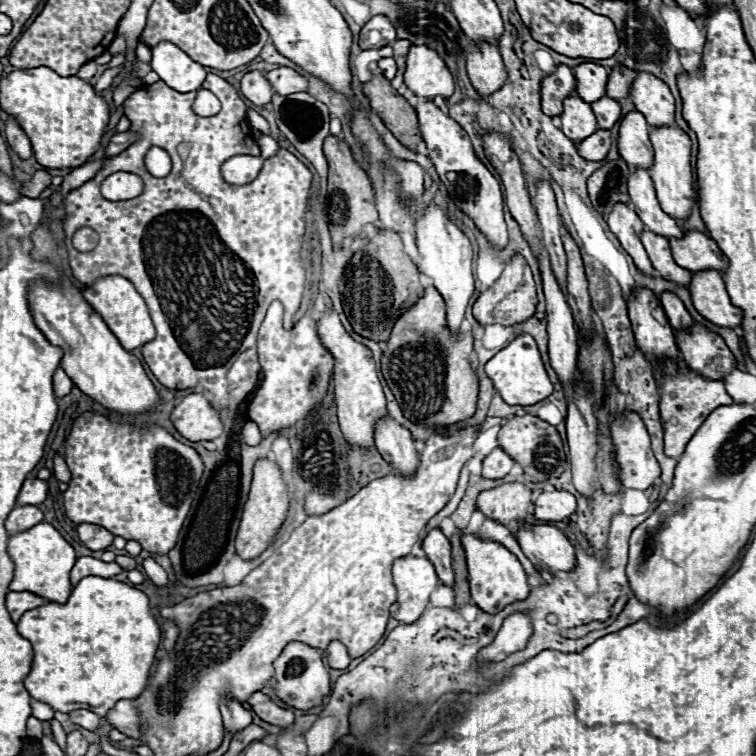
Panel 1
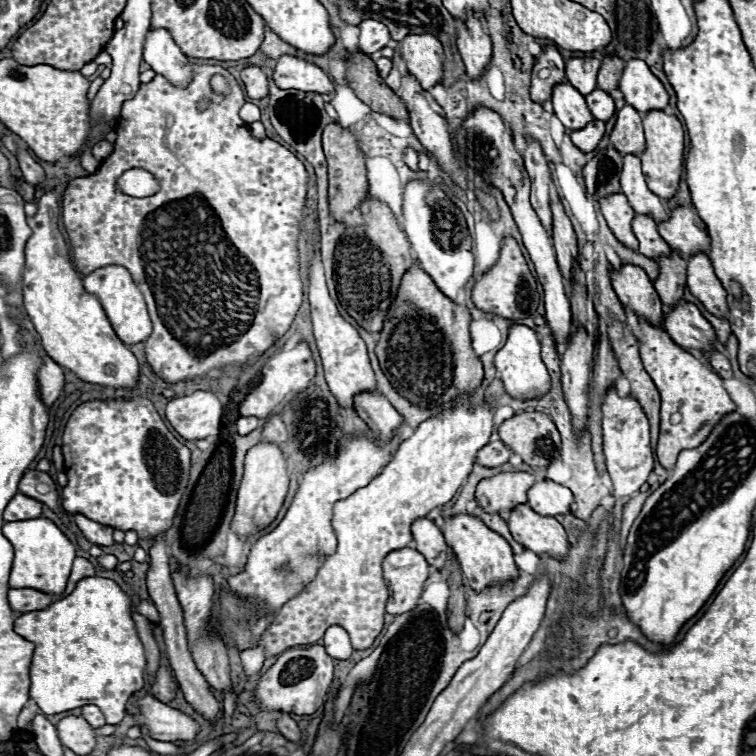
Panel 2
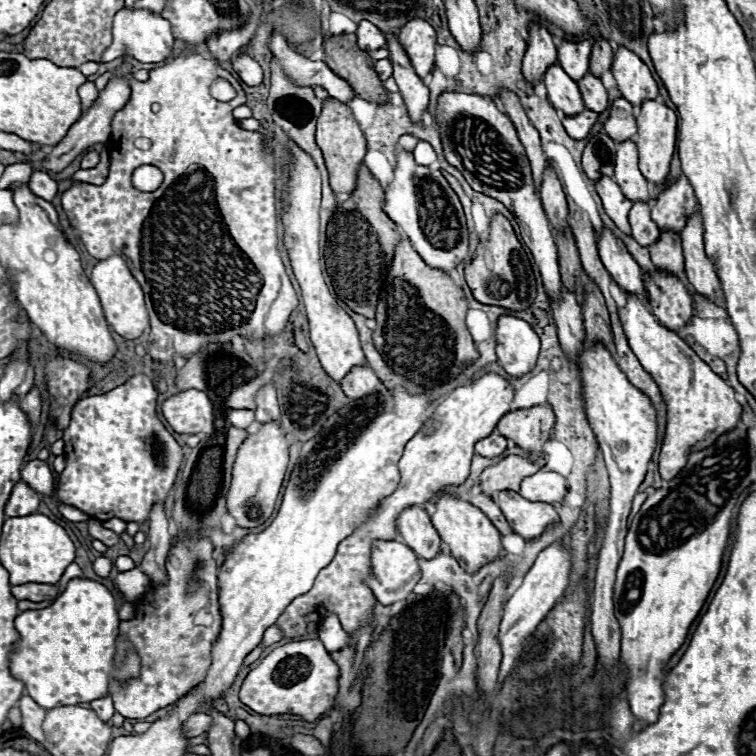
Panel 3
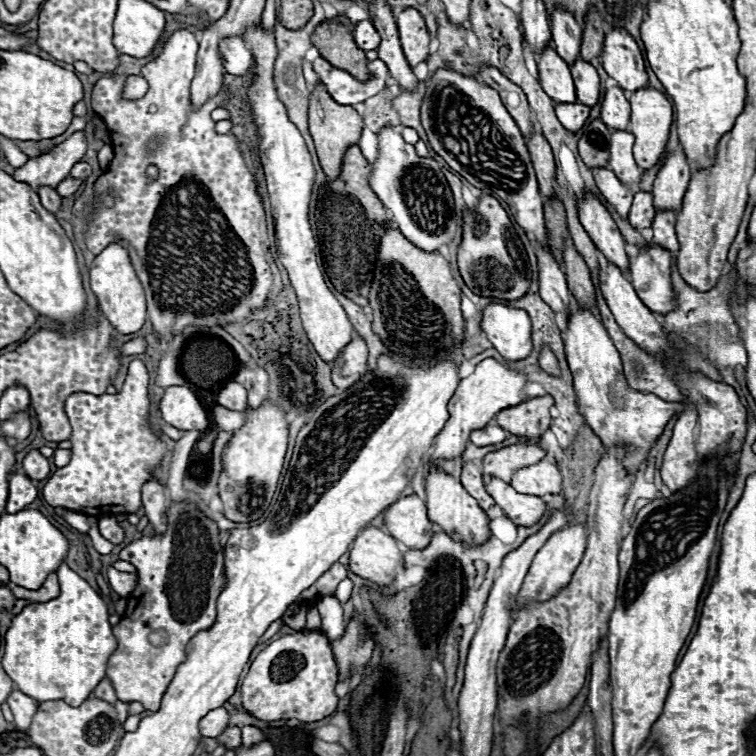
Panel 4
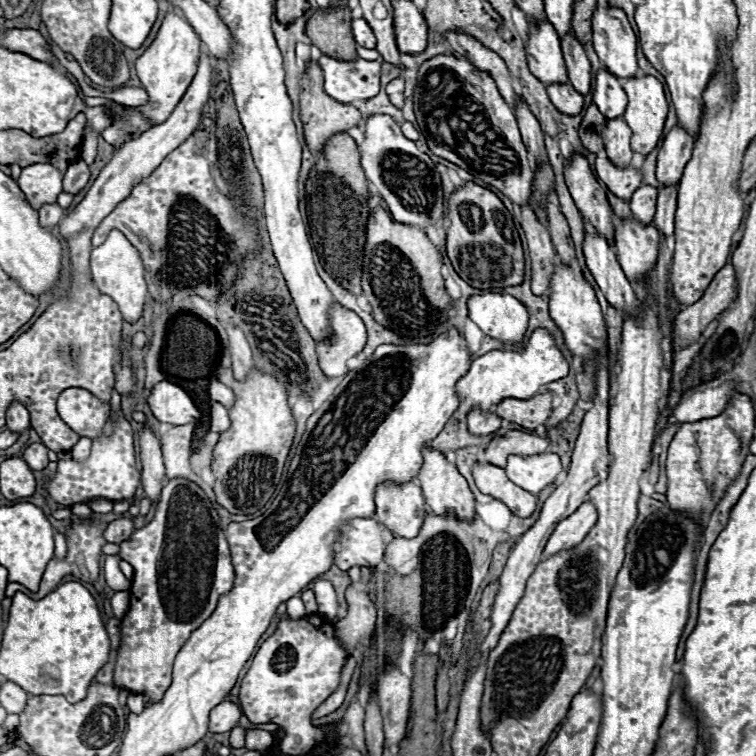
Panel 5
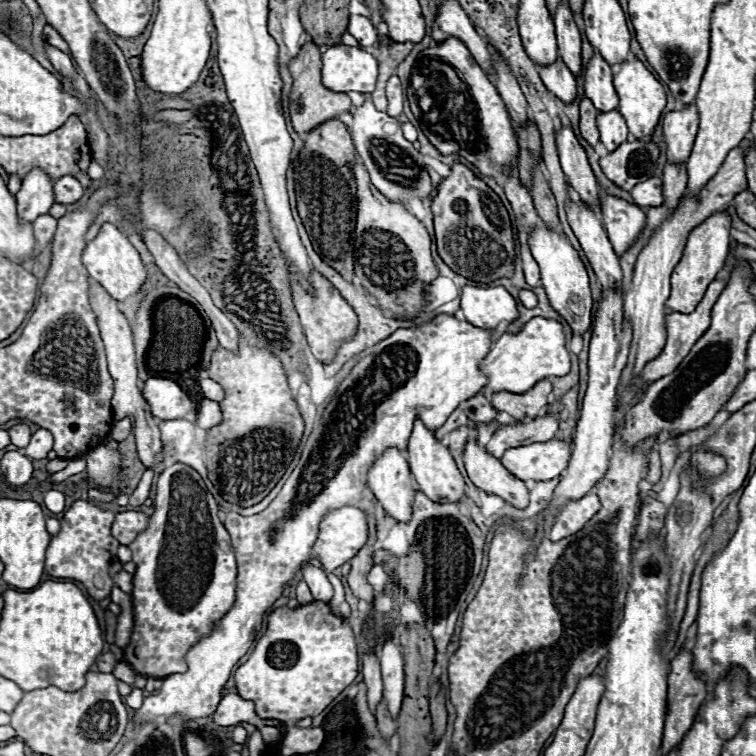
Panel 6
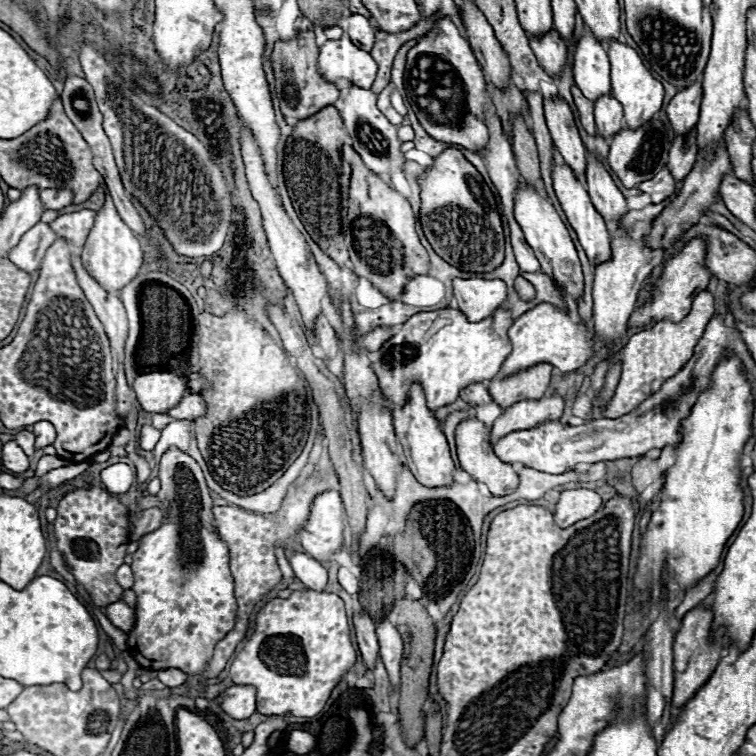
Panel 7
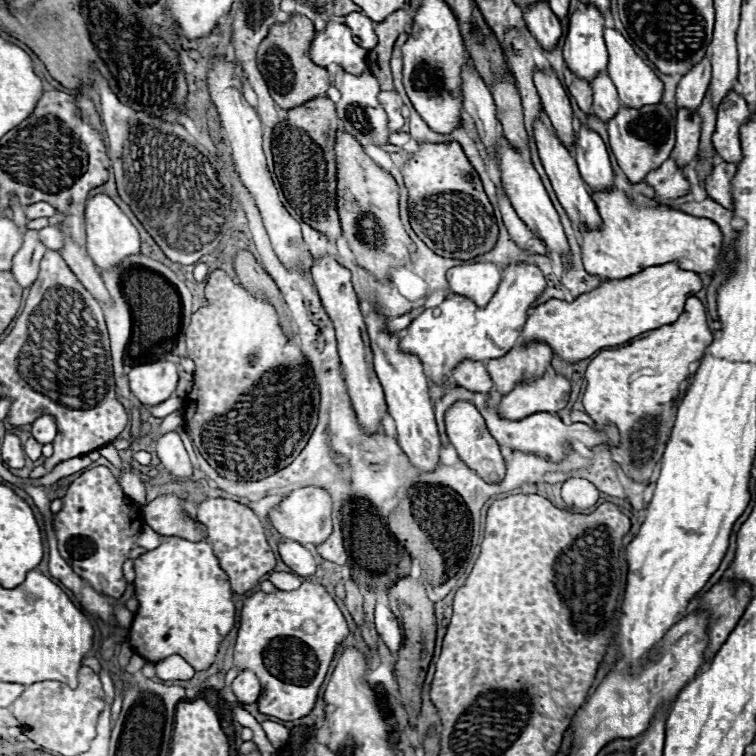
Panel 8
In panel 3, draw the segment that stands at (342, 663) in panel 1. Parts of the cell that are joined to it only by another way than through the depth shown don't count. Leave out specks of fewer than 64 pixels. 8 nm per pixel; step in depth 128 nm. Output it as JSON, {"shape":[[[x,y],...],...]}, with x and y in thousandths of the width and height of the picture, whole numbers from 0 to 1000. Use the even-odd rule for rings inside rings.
{"shape":[[[434,815],[423,825],[421,844],[429,849],[429,854],[431,854],[431,860],[437,865],[439,862],[450,862],[452,857],[458,857],[460,854],[460,847],[463,847],[463,841],[455,836],[455,831],[450,828],[450,823],[447,823],[444,815]]]}

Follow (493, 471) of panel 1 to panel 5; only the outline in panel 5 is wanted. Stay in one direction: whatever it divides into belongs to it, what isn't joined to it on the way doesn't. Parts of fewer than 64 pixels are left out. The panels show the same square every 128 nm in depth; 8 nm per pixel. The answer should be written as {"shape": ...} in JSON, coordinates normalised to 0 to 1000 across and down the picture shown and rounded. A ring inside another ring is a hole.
{"shape":[[[624,542],[619,548],[619,569],[627,577],[646,577],[661,566],[661,553],[651,545],[638,548],[638,542]]]}

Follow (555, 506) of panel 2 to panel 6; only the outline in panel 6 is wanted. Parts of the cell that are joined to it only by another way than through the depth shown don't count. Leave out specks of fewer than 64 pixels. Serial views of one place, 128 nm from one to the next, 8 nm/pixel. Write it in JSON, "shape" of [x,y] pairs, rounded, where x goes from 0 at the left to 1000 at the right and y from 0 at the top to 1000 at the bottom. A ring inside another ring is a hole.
{"shape":[[[728,582],[717,587],[701,587],[688,593],[675,593],[664,603],[664,614],[688,635],[722,638],[738,632],[751,616],[757,590],[741,582]]]}

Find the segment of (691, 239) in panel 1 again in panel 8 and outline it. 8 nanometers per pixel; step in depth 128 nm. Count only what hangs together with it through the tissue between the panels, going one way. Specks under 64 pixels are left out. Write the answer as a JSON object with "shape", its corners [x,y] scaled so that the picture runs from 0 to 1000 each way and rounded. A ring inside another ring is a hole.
{"shape":[[[931,77],[907,101],[902,101],[894,119],[894,140],[921,148],[939,111],[939,79]]]}

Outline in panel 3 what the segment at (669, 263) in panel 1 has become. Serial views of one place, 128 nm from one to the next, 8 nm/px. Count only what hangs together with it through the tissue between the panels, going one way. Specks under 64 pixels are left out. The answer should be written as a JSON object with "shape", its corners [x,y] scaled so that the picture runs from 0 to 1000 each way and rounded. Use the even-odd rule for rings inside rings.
{"shape":[[[839,267],[833,278],[833,299],[839,317],[857,328],[873,315],[873,302],[865,299],[865,291],[860,288],[860,270],[854,267]]]}

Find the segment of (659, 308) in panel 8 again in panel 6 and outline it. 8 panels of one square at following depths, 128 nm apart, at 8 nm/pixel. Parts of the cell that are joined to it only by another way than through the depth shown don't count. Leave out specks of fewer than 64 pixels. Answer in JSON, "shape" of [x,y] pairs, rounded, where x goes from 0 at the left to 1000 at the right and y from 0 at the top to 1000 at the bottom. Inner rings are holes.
{"shape":[[[950,278],[944,283],[939,283],[931,294],[926,294],[907,317],[905,333],[899,347],[894,349],[892,360],[889,360],[889,389],[881,399],[881,405],[892,413],[902,413],[902,415],[913,415],[923,399],[929,397],[929,389],[934,386],[934,378],[947,368],[947,362],[955,357],[958,344],[966,333],[966,302],[968,302],[968,288],[960,278]],[[704,421],[685,442],[667,442],[635,479],[638,495],[646,500],[638,521],[677,519],[693,521],[720,500],[749,497],[754,492],[754,468],[746,458],[743,429],[725,421]]]}

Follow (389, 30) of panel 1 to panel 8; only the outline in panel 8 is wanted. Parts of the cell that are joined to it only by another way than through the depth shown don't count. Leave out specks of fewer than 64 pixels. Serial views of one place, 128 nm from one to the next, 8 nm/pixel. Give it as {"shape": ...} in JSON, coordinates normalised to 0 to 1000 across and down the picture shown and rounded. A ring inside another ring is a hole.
{"shape":[[[463,16],[463,19],[458,21],[458,34],[466,40],[471,56],[474,56],[479,63],[492,66],[492,63],[500,58],[500,50],[497,50],[497,45],[495,45],[495,29],[492,29],[487,21],[481,21],[481,19],[476,19],[476,16]]]}

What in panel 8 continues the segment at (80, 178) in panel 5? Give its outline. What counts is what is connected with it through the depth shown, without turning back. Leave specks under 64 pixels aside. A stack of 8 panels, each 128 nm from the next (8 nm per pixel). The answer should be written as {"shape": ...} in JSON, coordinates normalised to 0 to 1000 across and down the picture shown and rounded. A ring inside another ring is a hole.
{"shape":[[[48,267],[48,270],[40,270],[40,272],[34,275],[34,286],[37,286],[37,291],[56,288],[56,286],[66,288],[66,286],[71,286],[71,283],[74,283],[74,275],[71,275],[69,270],[63,270],[63,267]]]}

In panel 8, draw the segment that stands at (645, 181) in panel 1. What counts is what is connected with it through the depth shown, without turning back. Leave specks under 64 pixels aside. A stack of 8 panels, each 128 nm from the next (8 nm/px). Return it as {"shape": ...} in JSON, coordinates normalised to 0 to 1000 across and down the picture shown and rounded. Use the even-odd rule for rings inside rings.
{"shape":[[[791,98],[788,106],[783,108],[783,119],[786,119],[783,148],[799,164],[804,164],[804,159],[812,156],[812,151],[817,151],[817,146],[820,146],[820,132],[817,132],[815,114],[810,111],[804,98]]]}

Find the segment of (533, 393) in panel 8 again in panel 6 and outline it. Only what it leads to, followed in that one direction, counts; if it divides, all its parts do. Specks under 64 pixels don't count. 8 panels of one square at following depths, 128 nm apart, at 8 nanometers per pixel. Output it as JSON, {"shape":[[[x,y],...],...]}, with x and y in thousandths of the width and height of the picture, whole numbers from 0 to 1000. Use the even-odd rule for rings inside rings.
{"shape":[[[725,548],[712,550],[709,556],[685,558],[680,563],[664,563],[659,571],[653,571],[651,582],[643,590],[643,598],[651,601],[653,606],[664,606],[664,601],[672,593],[730,582],[735,569],[738,569],[738,556]]]}

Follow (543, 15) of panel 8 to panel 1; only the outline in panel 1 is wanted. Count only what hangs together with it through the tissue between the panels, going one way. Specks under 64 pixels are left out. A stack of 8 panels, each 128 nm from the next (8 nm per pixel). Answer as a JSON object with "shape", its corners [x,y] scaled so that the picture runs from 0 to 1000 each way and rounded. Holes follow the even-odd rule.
{"shape":[[[791,172],[780,183],[775,183],[765,190],[765,201],[772,212],[796,214],[796,212],[802,212],[802,206],[807,201],[807,193],[810,193],[807,175],[804,172]]]}

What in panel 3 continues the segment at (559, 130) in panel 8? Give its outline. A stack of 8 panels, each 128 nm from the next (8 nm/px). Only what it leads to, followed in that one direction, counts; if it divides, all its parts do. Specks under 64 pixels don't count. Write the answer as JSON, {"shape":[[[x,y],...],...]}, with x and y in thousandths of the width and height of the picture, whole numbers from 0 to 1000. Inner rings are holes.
{"shape":[[[804,302],[796,304],[796,312],[791,315],[791,331],[794,331],[794,341],[802,352],[802,357],[810,362],[812,373],[817,378],[823,378],[825,386],[839,389],[849,397],[857,397],[857,384],[849,373],[849,360],[847,352],[839,347],[839,341],[831,336],[828,325],[810,312],[810,307]]]}

